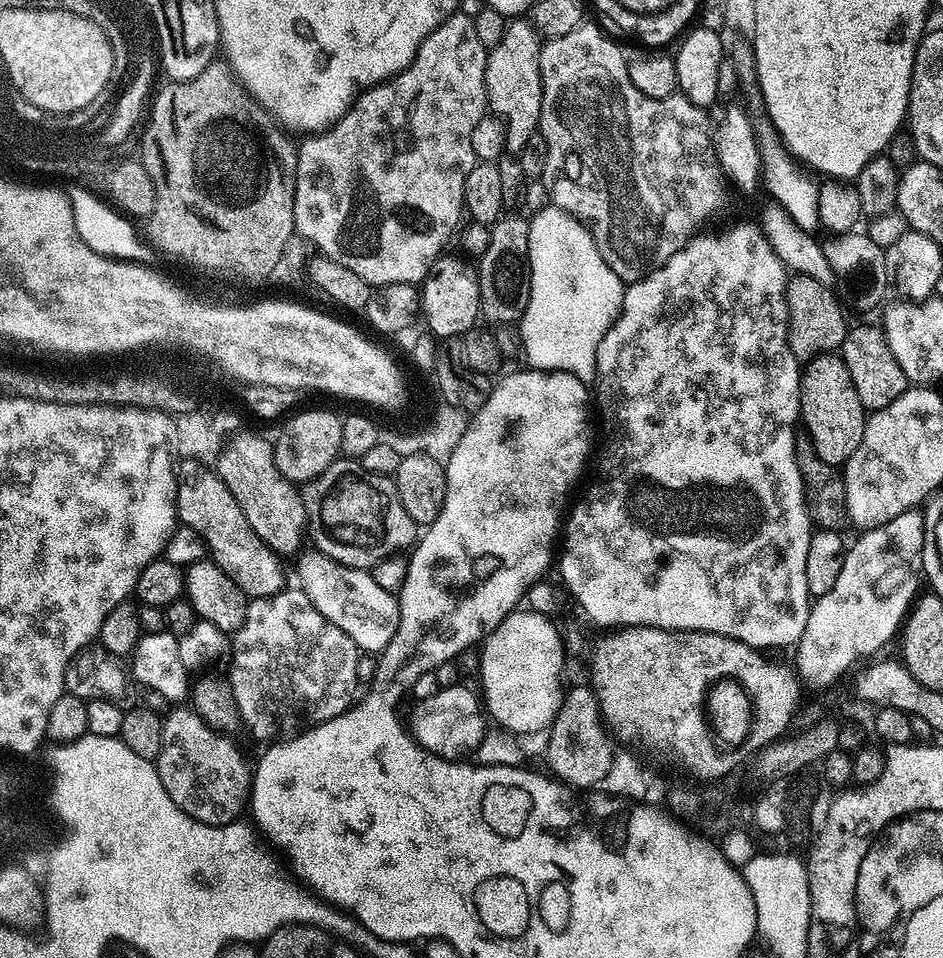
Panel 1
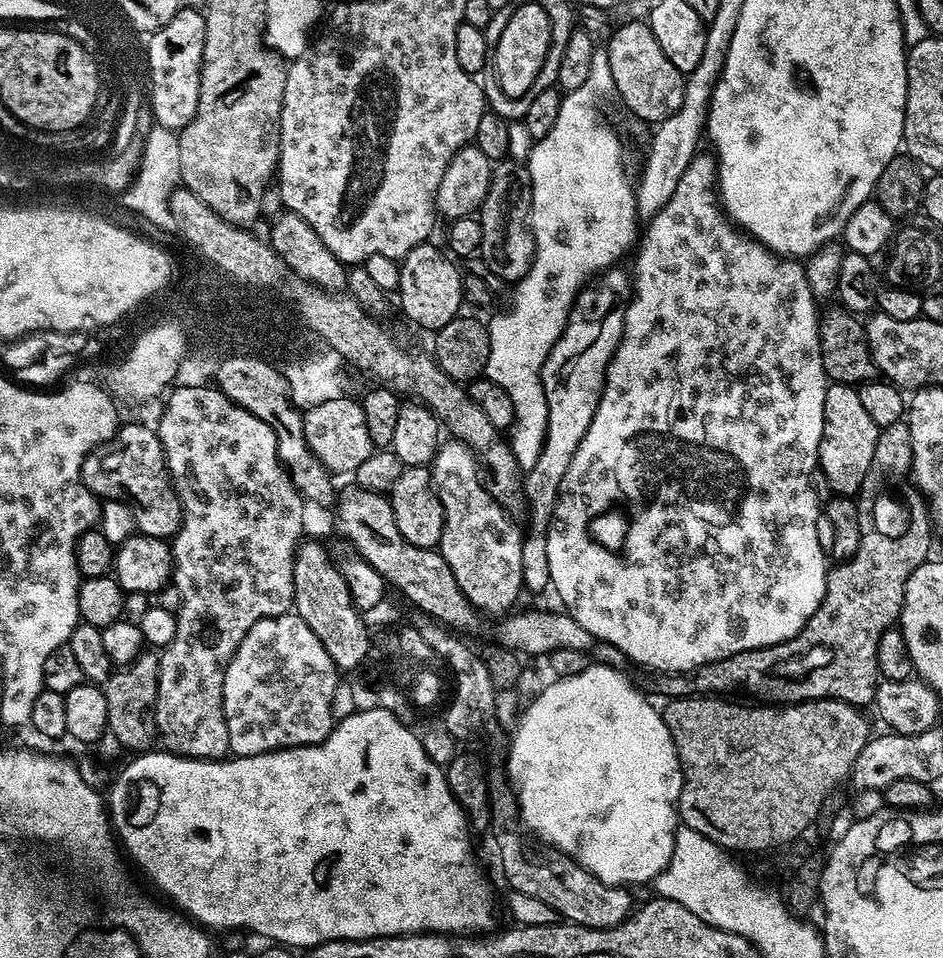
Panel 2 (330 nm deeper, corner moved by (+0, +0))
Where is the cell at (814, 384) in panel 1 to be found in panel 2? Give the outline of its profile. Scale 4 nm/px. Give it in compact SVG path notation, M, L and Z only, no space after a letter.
M829 383L826 390L826 402L824 403L824 433L820 443L820 463L819 471L828 479L828 484L833 489L833 493L841 496L855 497L856 491L865 487L868 479L868 472L872 469L874 460L874 446L878 442L880 429L876 427L875 422L870 419L870 414L862 406L862 398L859 391L851 384Z

